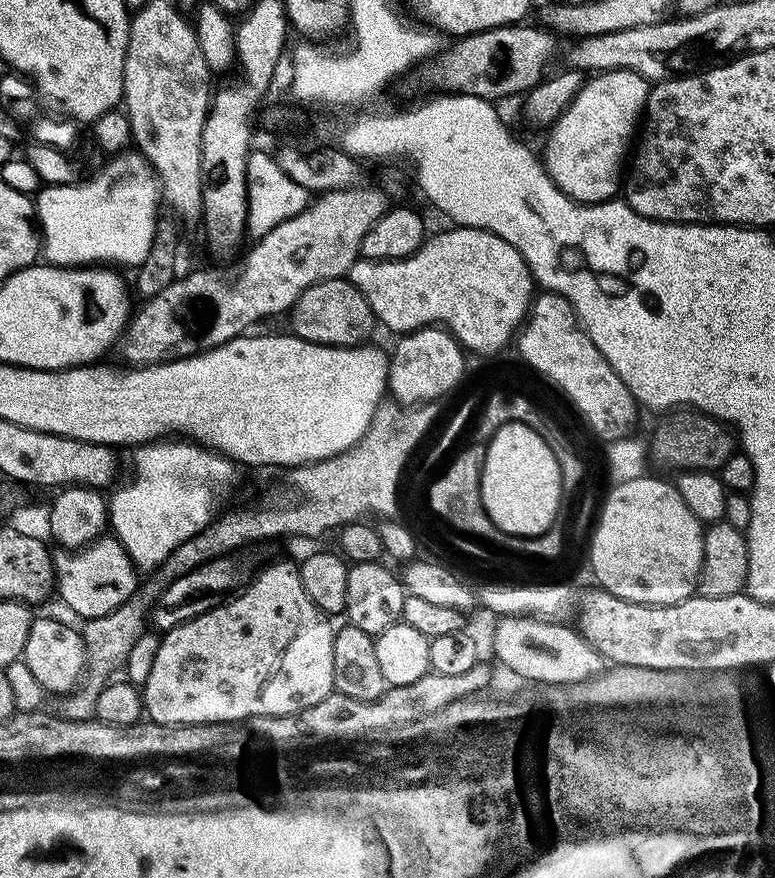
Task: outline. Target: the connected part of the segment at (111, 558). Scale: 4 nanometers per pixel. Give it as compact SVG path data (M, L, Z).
M112 534L102 535L75 550L57 547L52 552L52 569L56 575L55 595L60 595L61 602L74 615L80 616L81 621L102 618L118 610L118 606L129 600L138 587L136 563Z

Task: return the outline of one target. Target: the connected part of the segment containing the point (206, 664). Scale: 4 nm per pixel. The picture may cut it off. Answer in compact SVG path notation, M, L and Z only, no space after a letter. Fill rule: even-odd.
M276 560L268 564L264 572L260 572L252 580L252 585L245 592L237 591L231 598L225 599L217 608L172 628L168 633L163 633L158 654L154 658L154 667L150 670L150 678L142 685L142 699L144 701L144 712L147 719L159 724L226 724L231 725L232 720L251 721L254 716L285 716L306 710L314 706L314 702L322 702L334 691L332 679L334 678L334 624L329 617L310 602L306 590L302 590L302 578L300 569L295 563L288 560Z

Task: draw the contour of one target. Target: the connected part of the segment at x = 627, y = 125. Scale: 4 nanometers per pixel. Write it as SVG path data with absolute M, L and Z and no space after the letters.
M630 70L597 72L585 79L576 96L569 102L568 108L547 129L548 141L544 144L544 152L542 151L542 163L553 182L570 199L576 200L580 204L600 204L604 200L613 199L621 191L622 169L626 164L626 153L629 151L630 145L637 135L638 125L645 115L649 91L649 81L643 80Z

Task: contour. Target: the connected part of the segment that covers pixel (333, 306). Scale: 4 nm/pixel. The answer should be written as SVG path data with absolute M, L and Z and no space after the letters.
M348 279L323 280L304 288L302 294L292 304L291 335L315 344L332 344L335 348L351 348L353 344L363 344L369 339L372 327L378 321L370 310L370 302L362 298L362 290Z

